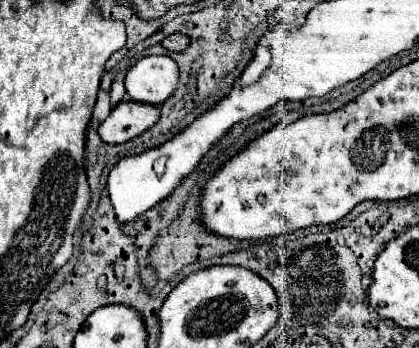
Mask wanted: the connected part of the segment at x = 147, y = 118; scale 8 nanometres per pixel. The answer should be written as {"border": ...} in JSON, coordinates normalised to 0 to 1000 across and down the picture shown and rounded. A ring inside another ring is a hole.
{"border":[[[291,287],[267,310],[258,339],[239,351],[234,385],[253,414],[301,408],[353,374],[377,345],[377,333],[382,333],[377,305]]]}

